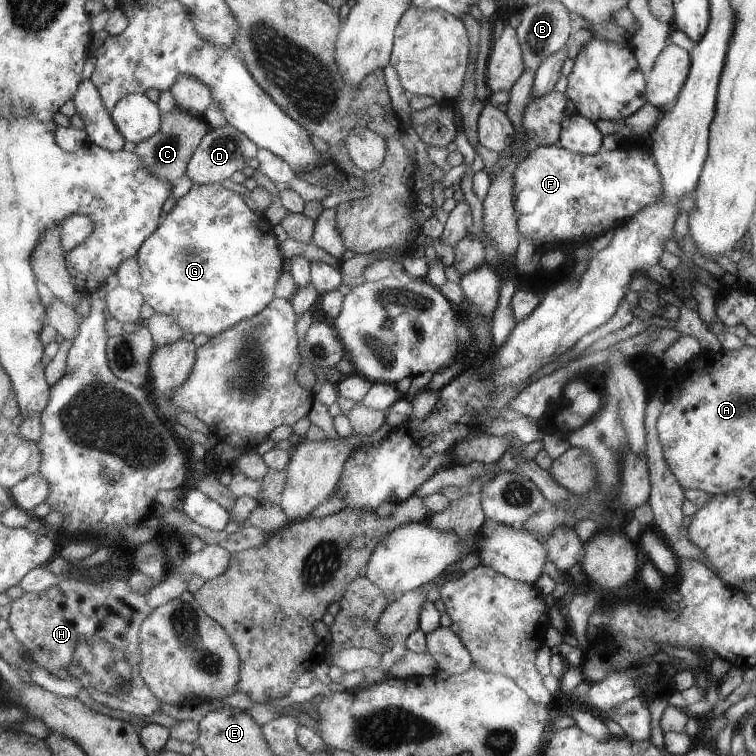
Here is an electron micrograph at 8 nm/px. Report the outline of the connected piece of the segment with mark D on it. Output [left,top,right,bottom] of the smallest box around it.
[185,125,260,184]

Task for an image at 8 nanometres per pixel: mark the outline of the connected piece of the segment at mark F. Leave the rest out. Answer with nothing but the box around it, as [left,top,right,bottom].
[513,143,664,253]

